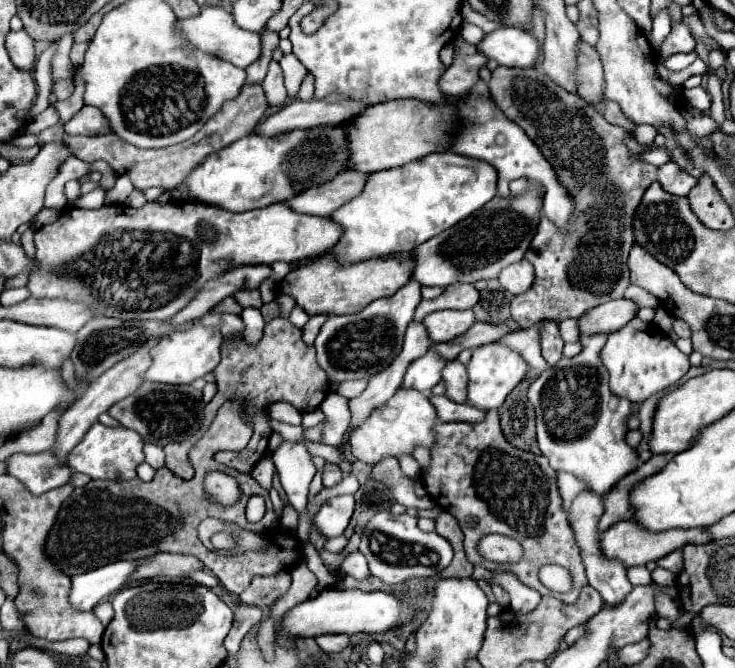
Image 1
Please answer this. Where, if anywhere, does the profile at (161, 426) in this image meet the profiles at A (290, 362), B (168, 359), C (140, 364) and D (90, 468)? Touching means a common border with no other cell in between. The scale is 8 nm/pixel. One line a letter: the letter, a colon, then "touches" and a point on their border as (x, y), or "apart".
A: touches (193, 433)
B: touches (168, 383)
C: touches (124, 396)
D: touches (135, 432)

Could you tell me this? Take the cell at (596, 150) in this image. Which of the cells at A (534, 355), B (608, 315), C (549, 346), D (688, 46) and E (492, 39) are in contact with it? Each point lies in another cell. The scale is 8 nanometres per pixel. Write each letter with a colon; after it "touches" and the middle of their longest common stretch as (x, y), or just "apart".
A: touches (529, 327)
B: touches (599, 305)
C: touches (551, 320)
D: apart
E: touches (516, 67)

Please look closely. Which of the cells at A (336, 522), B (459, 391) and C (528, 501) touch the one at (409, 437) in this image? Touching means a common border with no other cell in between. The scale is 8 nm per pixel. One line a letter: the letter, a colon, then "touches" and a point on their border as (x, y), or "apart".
A: apart
B: apart
C: touches (433, 434)

